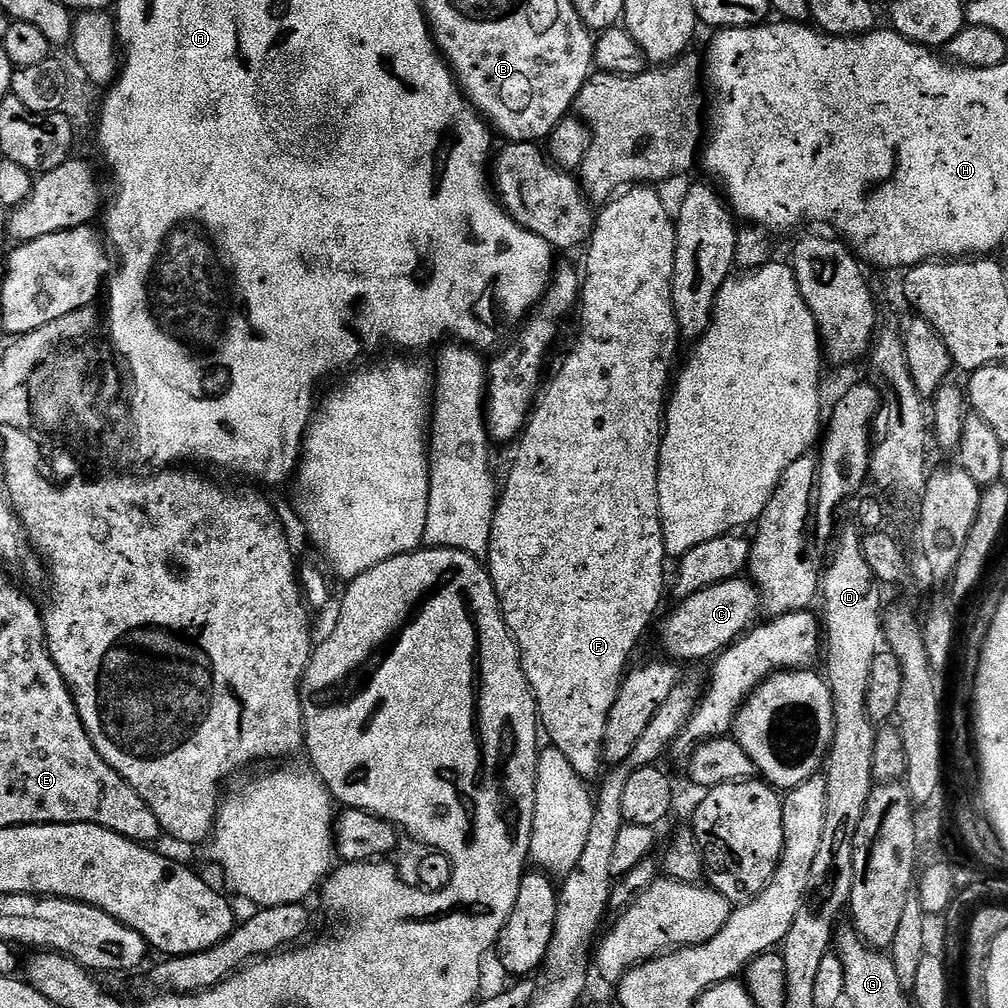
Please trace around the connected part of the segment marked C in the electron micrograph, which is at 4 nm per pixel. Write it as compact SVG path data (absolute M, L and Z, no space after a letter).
M748 578L723 580L698 590L698 594L683 597L679 603L664 624L664 648L669 652L667 655L676 662L711 661L749 631L757 623L756 615L762 612L760 591Z

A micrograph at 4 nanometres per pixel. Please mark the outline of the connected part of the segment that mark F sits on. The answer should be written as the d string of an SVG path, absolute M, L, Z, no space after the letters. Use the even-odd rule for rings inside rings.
M652 186L629 187L613 196L599 209L595 217L590 243L586 248L588 265L582 268L582 303L578 308L580 337L577 338L572 353L565 358L564 365L557 370L556 377L547 381L515 445L516 461L508 472L508 481L505 484L503 481L502 484L502 495L492 519L492 533L486 557L486 567L500 599L500 612L517 648L520 649L520 665L524 668L524 676L528 679L532 694L536 698L536 711L543 731L547 739L548 736L552 739L549 740L551 747L562 750L570 766L574 766L576 773L586 782L592 782L596 775L601 775L606 722L610 718L610 710L629 671L628 659L631 658L632 651L639 646L640 639L643 638L648 623L655 618L656 611L660 608L660 599L664 596L666 553L658 506L658 462L662 417L666 411L666 393L669 391L670 377L673 375L672 359L676 356L676 346L681 344L682 337L672 305L676 221L673 213L668 213L663 198L656 191Z

